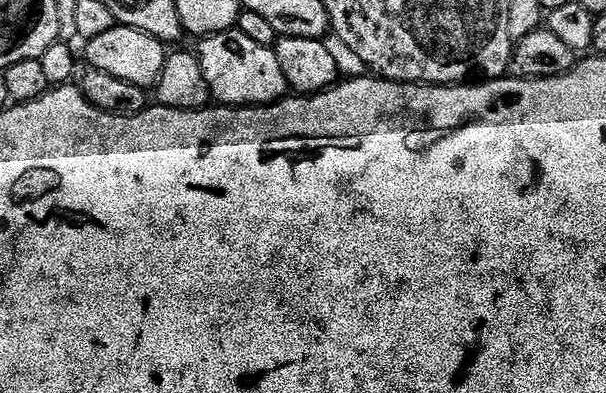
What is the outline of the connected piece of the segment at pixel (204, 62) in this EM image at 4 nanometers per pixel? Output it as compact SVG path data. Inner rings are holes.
M239 30L205 36L195 49L200 60L206 86L217 105L229 108L254 108L265 104L277 104L289 95L286 74L278 63L275 47L258 46Z

